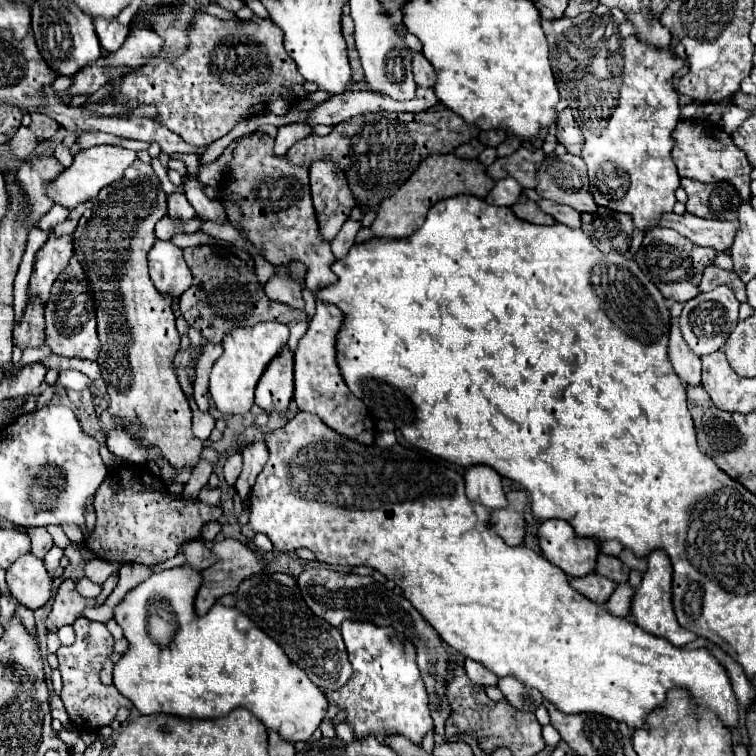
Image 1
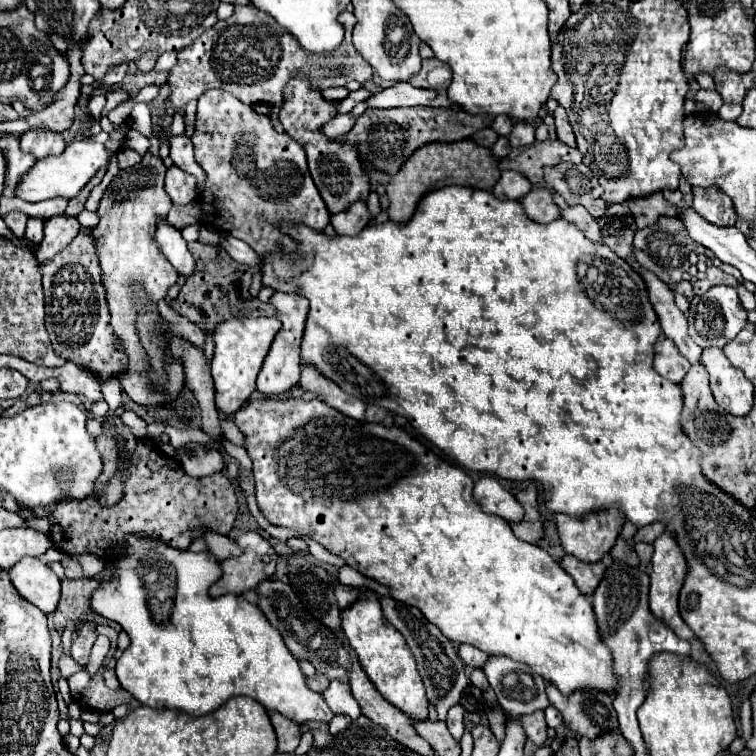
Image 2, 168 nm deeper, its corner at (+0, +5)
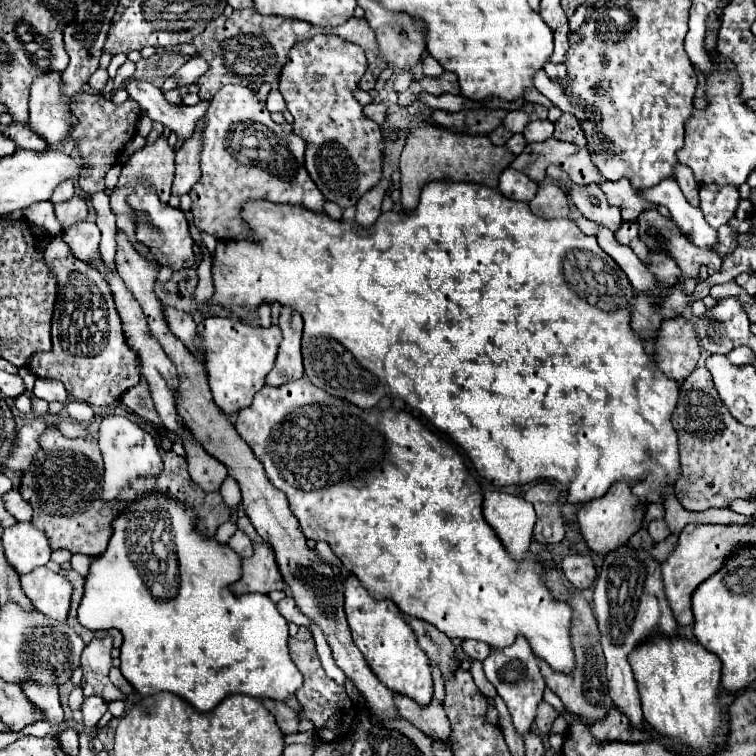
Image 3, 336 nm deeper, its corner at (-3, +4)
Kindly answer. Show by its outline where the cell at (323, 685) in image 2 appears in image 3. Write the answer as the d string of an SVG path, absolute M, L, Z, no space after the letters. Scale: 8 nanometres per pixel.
M299 628L297 636L295 638L289 638L289 652L291 652L291 658L295 662L295 666L299 668L299 672L303 674L305 682L303 686L297 690L297 700L301 702L303 706L303 714L301 718L309 718L315 728L317 728L317 734L321 740L325 742L333 742L341 736L345 736L353 724L353 716L355 716L355 710L353 710L353 704L349 700L349 696L345 694L345 688L343 686L337 686L323 670L321 666L321 660L317 656L317 650L315 650L315 642L313 642L313 636L307 628Z

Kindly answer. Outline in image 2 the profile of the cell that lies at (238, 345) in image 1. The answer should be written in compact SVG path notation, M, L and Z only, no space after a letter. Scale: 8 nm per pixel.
M246 317L246 319L230 319L226 323L218 323L214 329L214 359L212 359L212 377L216 385L216 407L232 415L236 413L256 391L258 371L270 351L270 345L280 331L280 321L276 317Z

